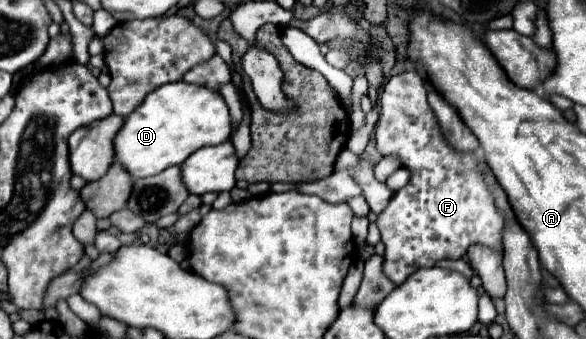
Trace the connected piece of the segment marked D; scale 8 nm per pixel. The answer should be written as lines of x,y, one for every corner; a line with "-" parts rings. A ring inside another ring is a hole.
186,82
164,84
150,92
142,104
124,118
124,124
114,138
114,160
132,178
148,178
168,166
182,164
188,154
198,148
222,144
228,136
230,114
220,94

